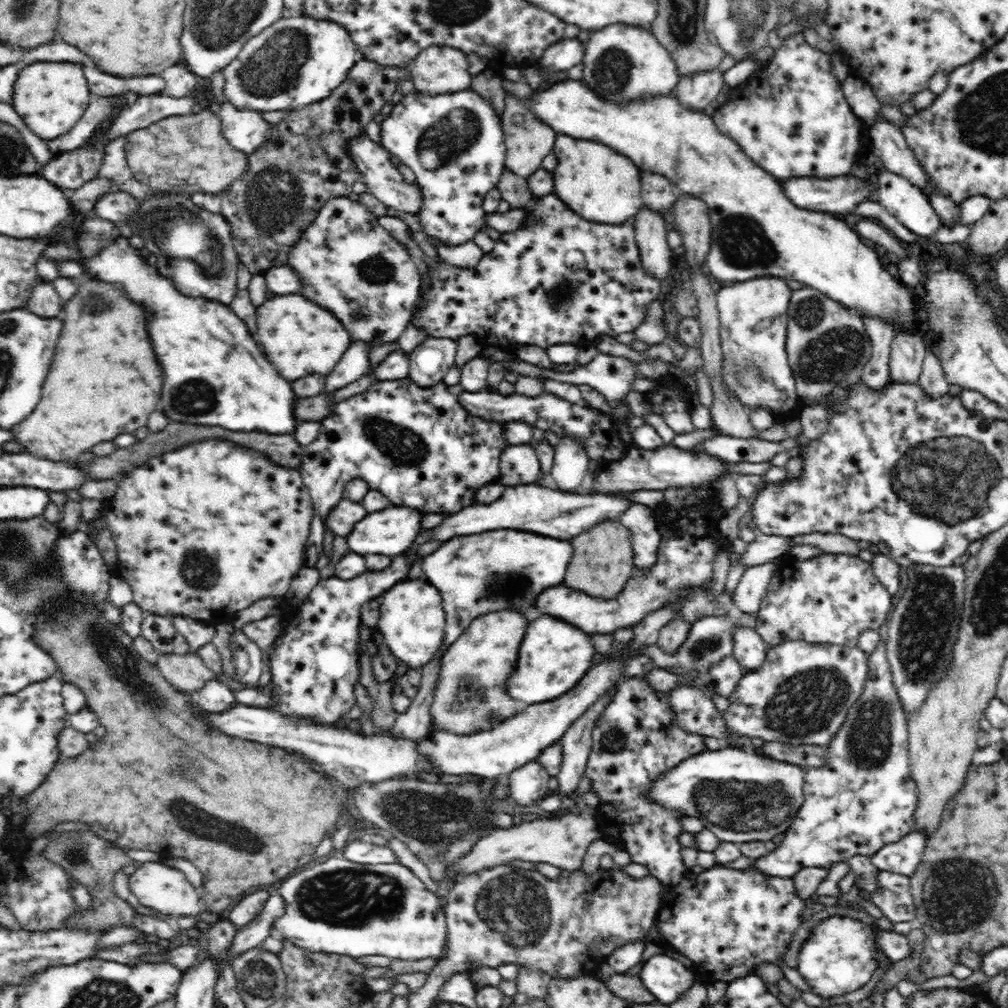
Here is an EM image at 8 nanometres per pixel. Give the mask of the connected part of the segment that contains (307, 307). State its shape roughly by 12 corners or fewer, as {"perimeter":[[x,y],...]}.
{"perimeter":[[301,293],[258,308],[256,340],[288,382],[330,374],[344,326]]}

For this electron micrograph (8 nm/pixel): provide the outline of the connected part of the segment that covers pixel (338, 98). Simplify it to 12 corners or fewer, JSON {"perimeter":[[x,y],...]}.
{"perimeter":[[362,58],[200,202],[252,275],[362,181],[348,142],[410,75]]}

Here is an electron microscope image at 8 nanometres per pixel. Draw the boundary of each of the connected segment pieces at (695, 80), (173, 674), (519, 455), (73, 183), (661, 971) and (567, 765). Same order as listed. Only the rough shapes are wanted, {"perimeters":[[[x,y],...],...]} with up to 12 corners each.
{"perimeters":[[[718,69],[681,77],[671,96],[704,110],[724,82]],[[197,651],[159,654],[155,666],[181,692],[215,678]],[[530,444],[509,445],[497,482],[536,483],[540,460]],[[105,149],[54,155],[41,176],[62,190],[96,179]],[[656,954],[638,976],[670,1006],[695,984],[678,959]],[[620,682],[606,690],[559,740],[557,793],[574,796],[600,714]]]}

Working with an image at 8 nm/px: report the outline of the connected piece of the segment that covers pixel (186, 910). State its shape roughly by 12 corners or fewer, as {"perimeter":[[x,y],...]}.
{"perimeter":[[144,862],[130,878],[142,907],[200,918],[199,889],[174,867]]}

